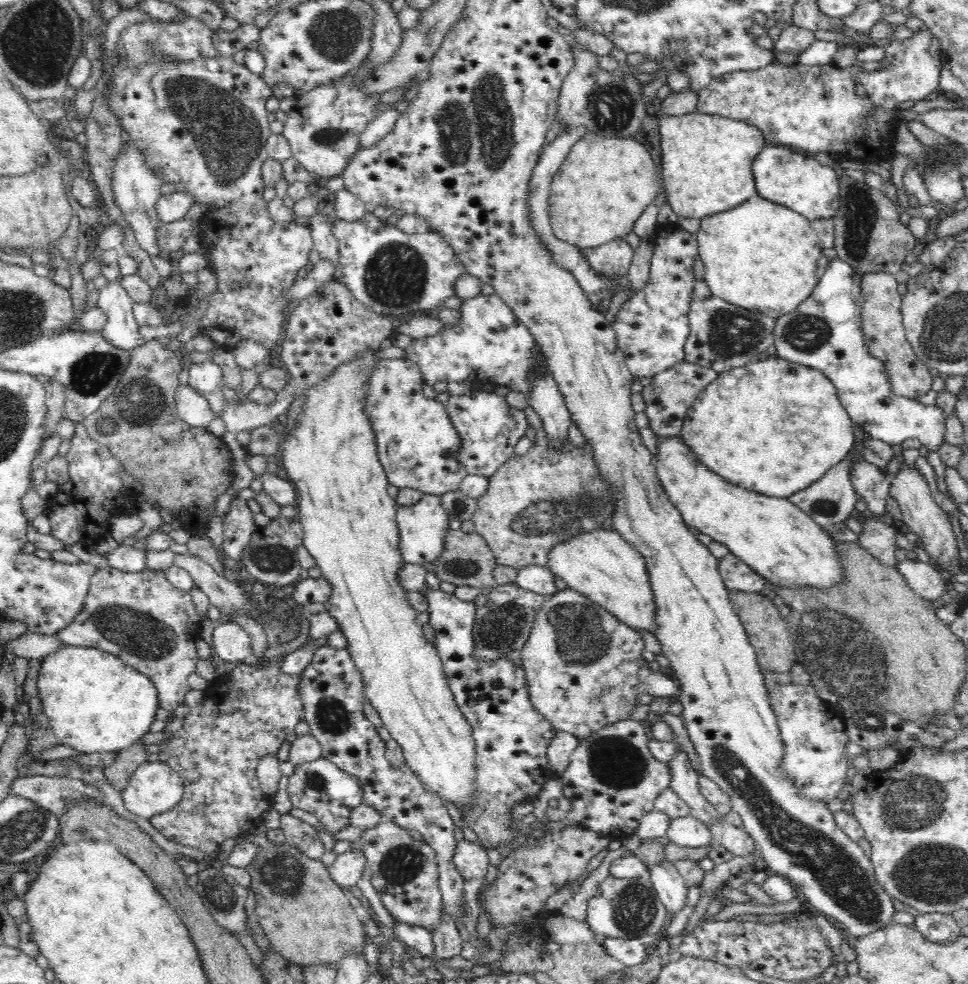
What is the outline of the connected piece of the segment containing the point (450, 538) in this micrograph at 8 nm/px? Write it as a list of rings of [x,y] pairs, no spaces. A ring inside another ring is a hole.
[[[451,530],[446,536],[446,544],[443,555],[434,563],[436,576],[441,581],[452,582],[458,586],[472,586],[480,590],[486,587],[495,587],[496,581],[493,570],[497,566],[494,555],[482,536],[476,533],[464,534],[462,530]]]

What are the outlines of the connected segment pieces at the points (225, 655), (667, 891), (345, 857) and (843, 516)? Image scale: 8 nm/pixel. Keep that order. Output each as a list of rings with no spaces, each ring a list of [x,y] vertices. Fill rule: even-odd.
[[[234,620],[215,624],[213,641],[216,654],[224,661],[243,661],[252,654],[250,634]]]
[[[664,859],[661,863],[649,868],[647,877],[652,881],[658,899],[670,918],[688,905],[686,897],[688,886],[675,865]]]
[[[352,848],[339,854],[328,869],[332,880],[346,889],[348,886],[356,885],[362,878],[366,866],[367,858],[364,851]]]
[[[852,450],[842,462],[834,466],[829,472],[826,472],[821,480],[814,482],[808,488],[804,488],[804,490],[800,490],[788,498],[791,504],[801,508],[803,512],[806,512],[816,523],[830,533],[835,530],[835,525],[844,523],[847,518],[856,513],[858,498],[856,498],[857,493],[853,488],[851,476],[849,475],[849,466],[853,456]]]

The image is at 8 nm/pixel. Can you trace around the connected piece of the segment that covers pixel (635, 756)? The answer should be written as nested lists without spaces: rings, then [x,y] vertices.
[[[631,718],[612,723],[599,732],[583,740],[573,750],[571,761],[566,772],[560,777],[563,780],[563,794],[572,801],[570,812],[565,821],[548,821],[548,828],[553,831],[564,829],[564,826],[580,825],[600,836],[606,837],[613,845],[635,834],[640,821],[644,820],[655,809],[655,800],[671,783],[671,770],[668,764],[656,760],[650,752],[646,727]]]

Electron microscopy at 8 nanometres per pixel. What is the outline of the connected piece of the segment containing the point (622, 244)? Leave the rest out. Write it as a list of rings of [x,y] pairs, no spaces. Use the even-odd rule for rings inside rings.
[[[617,238],[599,247],[585,249],[591,267],[606,276],[625,276],[635,252],[625,238]]]

